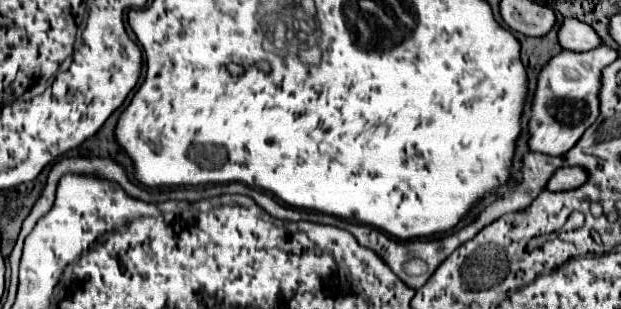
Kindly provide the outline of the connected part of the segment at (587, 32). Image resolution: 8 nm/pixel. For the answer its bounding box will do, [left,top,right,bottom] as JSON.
[559,18,603,52]

